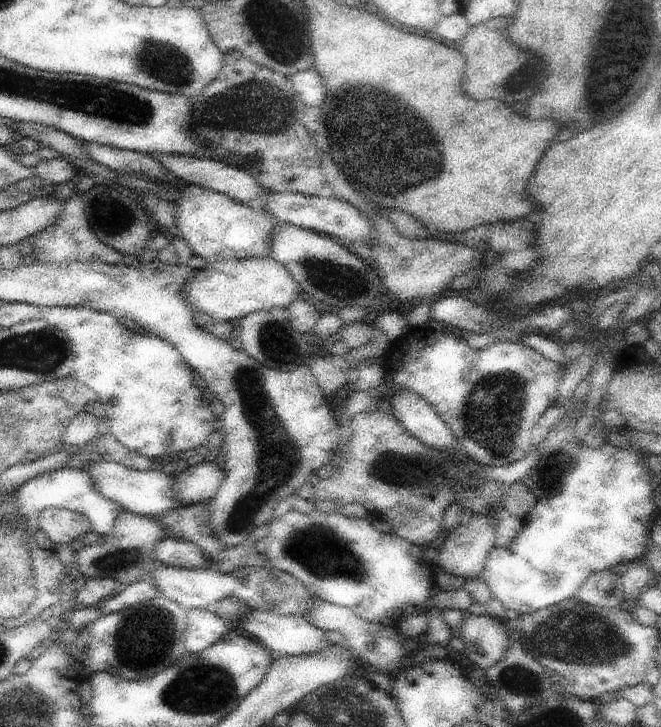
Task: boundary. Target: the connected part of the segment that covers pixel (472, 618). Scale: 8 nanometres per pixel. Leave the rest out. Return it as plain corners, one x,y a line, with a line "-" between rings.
467,614
463,624
460,636
466,644
466,658
486,671
502,660
517,637
508,630
504,621
489,614

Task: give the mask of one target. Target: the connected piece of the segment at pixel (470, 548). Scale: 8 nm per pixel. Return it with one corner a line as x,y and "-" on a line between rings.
483,514
472,515
466,524
460,523
458,528
447,536
440,548
439,559
435,563
437,569
442,568
442,570
446,570
446,572
450,572
454,576
462,576
462,578
481,578
488,555
492,548
495,547
495,527
494,518

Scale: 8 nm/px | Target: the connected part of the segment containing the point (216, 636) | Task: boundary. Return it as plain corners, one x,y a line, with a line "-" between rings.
190,609
187,611
186,648
199,653
214,646
229,631
214,609

